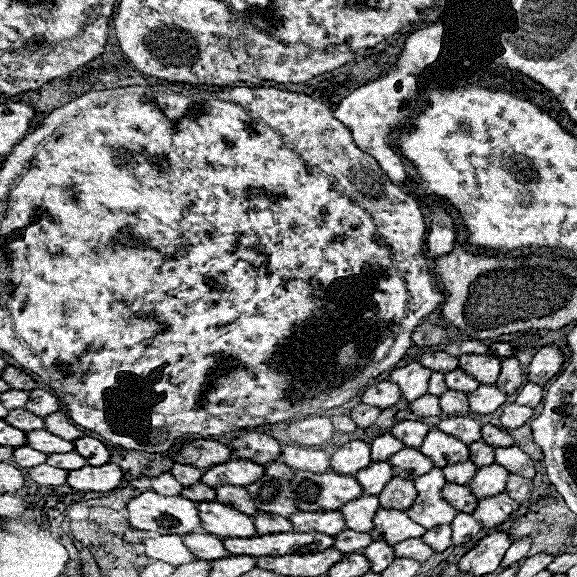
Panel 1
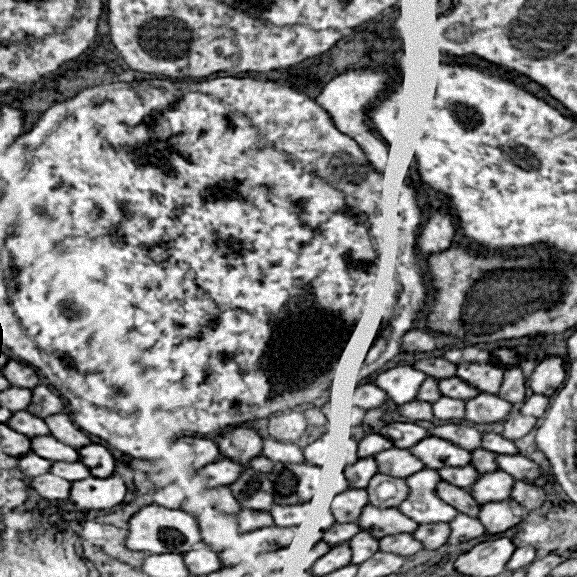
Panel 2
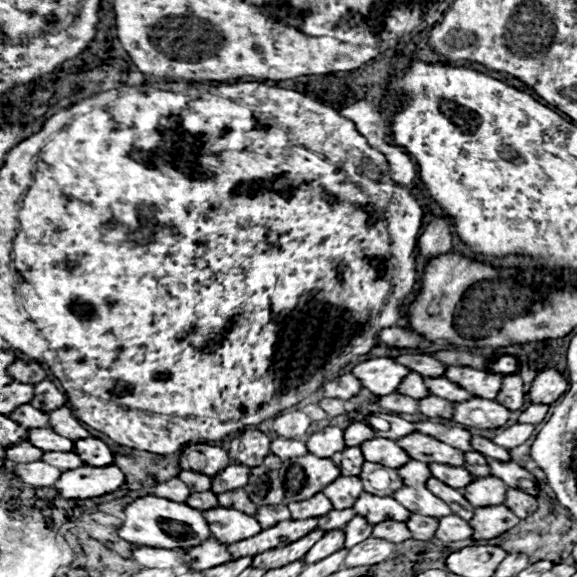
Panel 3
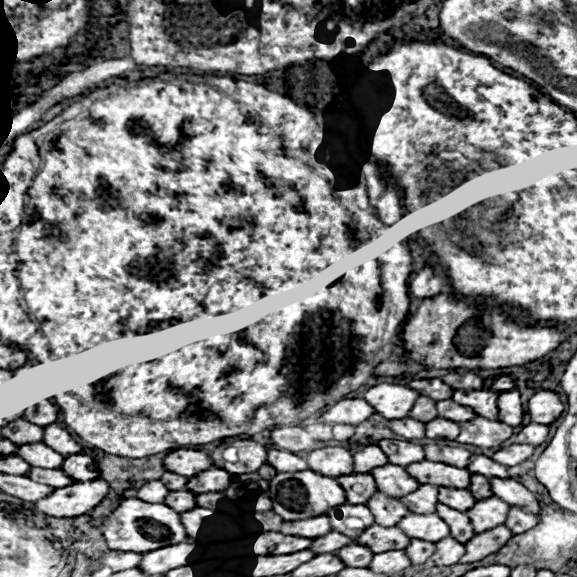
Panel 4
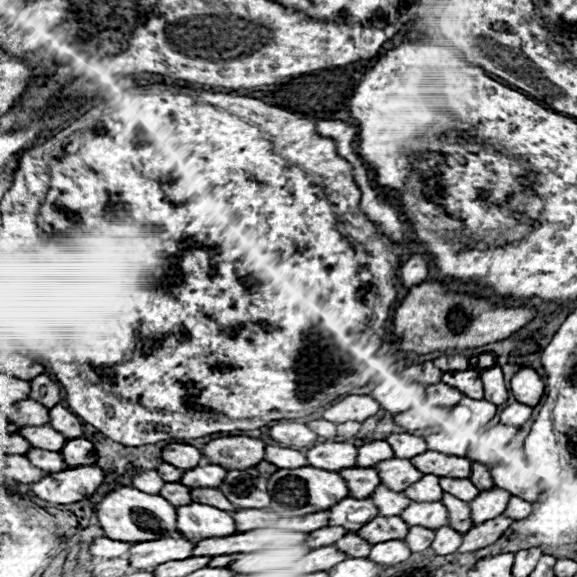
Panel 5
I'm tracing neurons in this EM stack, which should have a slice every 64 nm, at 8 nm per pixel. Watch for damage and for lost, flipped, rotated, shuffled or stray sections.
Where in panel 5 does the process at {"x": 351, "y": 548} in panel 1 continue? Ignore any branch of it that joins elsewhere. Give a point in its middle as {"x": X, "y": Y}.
{"x": 325, "y": 537}

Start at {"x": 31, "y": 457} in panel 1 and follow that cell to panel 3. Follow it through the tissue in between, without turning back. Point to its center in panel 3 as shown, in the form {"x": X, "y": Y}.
{"x": 21, "y": 453}

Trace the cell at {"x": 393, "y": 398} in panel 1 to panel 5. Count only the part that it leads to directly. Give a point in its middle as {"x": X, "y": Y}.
{"x": 354, "y": 408}

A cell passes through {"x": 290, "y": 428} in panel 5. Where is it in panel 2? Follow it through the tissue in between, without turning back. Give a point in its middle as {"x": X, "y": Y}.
{"x": 286, "y": 426}

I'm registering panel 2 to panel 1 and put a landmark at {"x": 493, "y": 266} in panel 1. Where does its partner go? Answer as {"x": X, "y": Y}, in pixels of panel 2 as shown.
{"x": 497, "y": 257}

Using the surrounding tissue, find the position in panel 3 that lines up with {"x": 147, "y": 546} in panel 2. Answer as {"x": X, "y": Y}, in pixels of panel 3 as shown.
{"x": 151, "y": 538}

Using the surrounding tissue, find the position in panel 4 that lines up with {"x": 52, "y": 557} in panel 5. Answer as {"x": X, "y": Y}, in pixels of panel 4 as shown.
{"x": 51, "y": 572}

